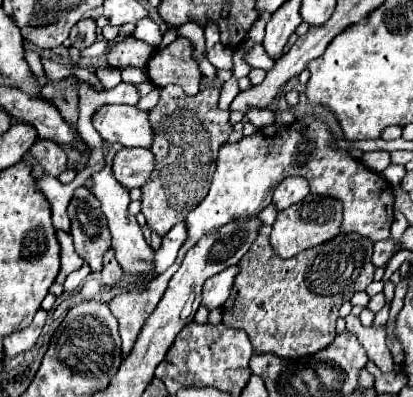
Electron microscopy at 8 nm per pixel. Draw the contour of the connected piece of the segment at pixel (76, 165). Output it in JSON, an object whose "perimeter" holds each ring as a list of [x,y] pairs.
{"perimeter":[[[69,142],[69,144],[59,144],[61,150],[67,154],[69,160],[69,168],[75,172],[81,172],[87,168],[89,158],[91,158],[91,146],[87,142],[83,142],[83,150],[77,148],[77,142]]]}

